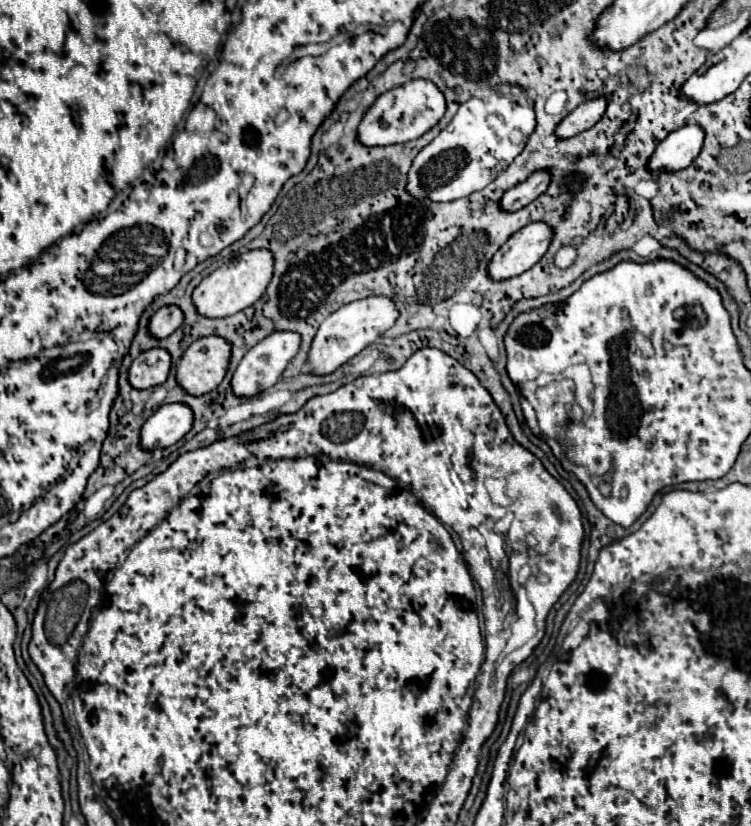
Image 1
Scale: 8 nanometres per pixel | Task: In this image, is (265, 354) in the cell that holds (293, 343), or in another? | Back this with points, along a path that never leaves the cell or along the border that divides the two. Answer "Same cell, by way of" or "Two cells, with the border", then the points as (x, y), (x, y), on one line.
Same cell, by way of (287, 337)

